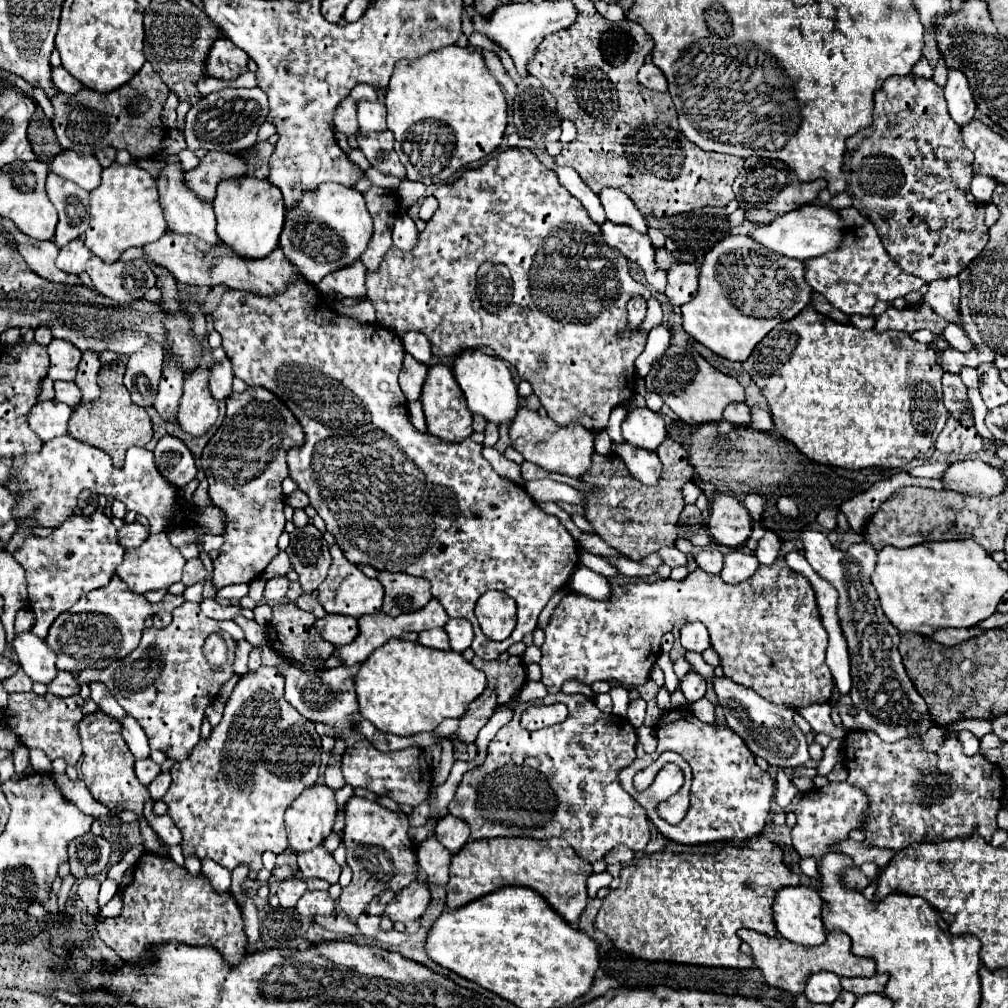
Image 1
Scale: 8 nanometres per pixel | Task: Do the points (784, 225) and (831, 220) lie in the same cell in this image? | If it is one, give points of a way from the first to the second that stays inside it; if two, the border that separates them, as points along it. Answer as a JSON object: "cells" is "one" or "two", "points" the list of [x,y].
{"cells":"one","points":[[811,214]]}

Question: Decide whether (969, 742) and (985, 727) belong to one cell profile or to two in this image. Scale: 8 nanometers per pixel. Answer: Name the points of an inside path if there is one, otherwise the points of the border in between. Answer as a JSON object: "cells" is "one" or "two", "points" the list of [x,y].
{"cells":"two","points":[[956,734],[963,732],[964,730],[967,730],[972,732],[972,734],[975,734],[980,739]]}

